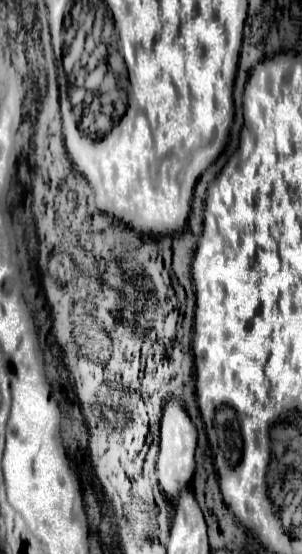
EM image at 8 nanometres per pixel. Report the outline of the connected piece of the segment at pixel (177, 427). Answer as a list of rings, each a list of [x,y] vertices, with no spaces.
[[[169,398],[163,418],[161,418],[161,446],[159,446],[159,460],[157,460],[157,476],[159,476],[159,486],[161,492],[169,498],[175,500],[179,492],[189,486],[193,472],[195,472],[195,446],[197,446],[197,428],[189,420],[183,404],[175,398]]]

